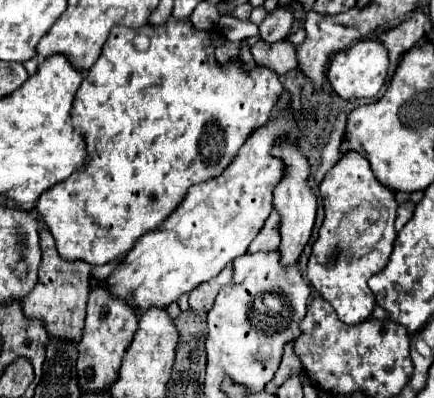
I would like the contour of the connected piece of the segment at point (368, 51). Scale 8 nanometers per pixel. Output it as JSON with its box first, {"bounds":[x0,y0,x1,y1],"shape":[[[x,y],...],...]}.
{"bounds":[327,39,389,101],"shape":[[[365,39],[365,41],[357,41],[355,45],[339,51],[331,59],[331,65],[329,65],[329,71],[327,71],[327,79],[329,79],[331,87],[333,87],[333,91],[341,99],[345,99],[345,101],[367,99],[367,97],[375,97],[379,93],[379,89],[385,83],[387,69],[389,69],[387,49],[375,39]]]}

